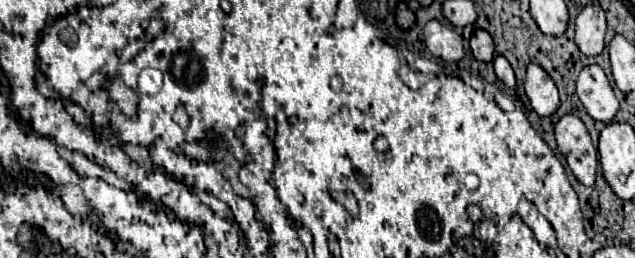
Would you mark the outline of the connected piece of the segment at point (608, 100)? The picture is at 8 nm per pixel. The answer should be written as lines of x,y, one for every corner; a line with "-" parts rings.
593,64
585,66
577,78
577,96
593,120
611,122
619,110
619,102
605,72

